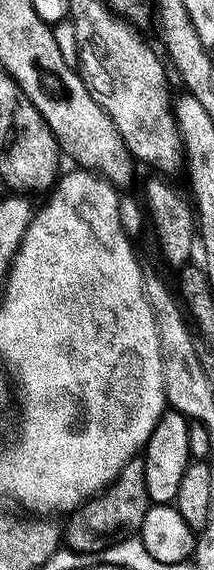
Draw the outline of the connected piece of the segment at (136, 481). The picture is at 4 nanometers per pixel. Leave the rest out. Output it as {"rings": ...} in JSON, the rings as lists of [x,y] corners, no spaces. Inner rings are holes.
{"rings":[[[137,456],[119,478],[102,494],[89,498],[79,510],[67,519],[62,538],[76,554],[100,554],[113,544],[119,543],[125,536],[136,536],[143,531],[144,521],[153,505],[146,492],[146,468],[143,457]]]}

